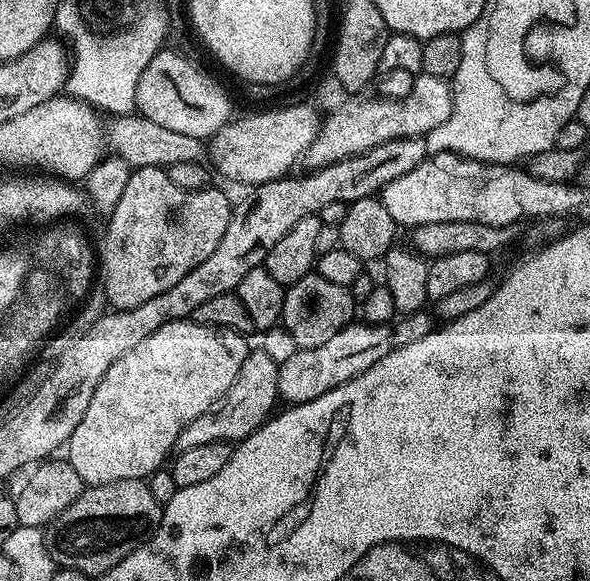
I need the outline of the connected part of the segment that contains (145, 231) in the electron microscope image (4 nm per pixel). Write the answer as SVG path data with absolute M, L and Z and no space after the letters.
M164 167L133 168L115 210L108 213L105 241L99 244L99 249L105 254L106 271L99 276L99 284L106 290L108 307L120 310L143 306L143 302L155 298L155 294L171 290L183 274L195 270L195 266L199 266L199 262L206 260L215 251L215 246L219 246L232 213L231 200L216 186L192 192L175 186Z

